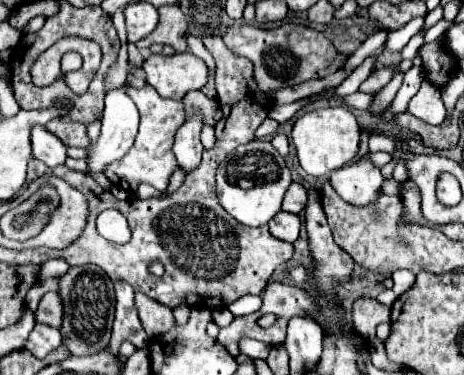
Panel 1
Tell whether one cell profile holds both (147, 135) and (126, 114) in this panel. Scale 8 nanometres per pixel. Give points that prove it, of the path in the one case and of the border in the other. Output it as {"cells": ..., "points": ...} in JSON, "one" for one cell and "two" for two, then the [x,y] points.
{"cells":"two","points":[[104,173],[106,166],[110,162],[115,162],[128,153],[128,150],[134,145],[139,130],[139,112],[134,101],[127,93],[131,87]]}

